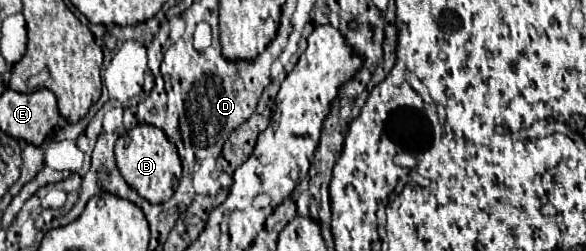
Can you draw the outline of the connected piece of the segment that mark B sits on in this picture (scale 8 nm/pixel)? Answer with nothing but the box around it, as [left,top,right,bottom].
[115,124,181,204]

